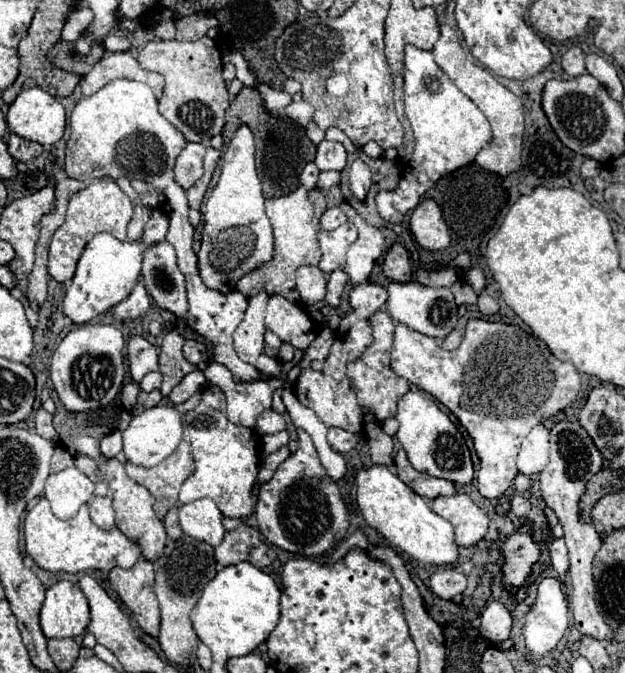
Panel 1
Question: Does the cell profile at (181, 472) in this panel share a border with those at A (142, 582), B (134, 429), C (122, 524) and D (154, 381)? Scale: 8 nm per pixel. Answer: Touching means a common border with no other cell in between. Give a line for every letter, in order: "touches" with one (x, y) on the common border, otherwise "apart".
A: apart
B: touches (157, 464)
C: touches (138, 482)
D: apart

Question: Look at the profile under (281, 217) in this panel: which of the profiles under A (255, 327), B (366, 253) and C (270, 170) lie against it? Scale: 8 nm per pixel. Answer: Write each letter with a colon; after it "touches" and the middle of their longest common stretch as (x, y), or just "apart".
A: touches (259, 292)
B: apart
C: touches (283, 195)

